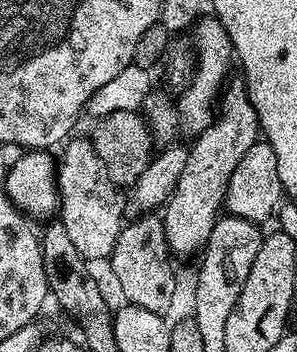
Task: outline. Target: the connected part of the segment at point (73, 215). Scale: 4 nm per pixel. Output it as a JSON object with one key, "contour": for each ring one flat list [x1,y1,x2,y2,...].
{"contour":[[90,138,74,139,62,148,63,156,58,156,57,159,57,215,65,225,69,238,73,240,77,253,81,253,83,259,107,261,113,253,113,245,117,245,117,237,125,222,125,199,124,196,119,196,122,195,120,188,115,186,113,180,107,178,97,153,91,147]]}

